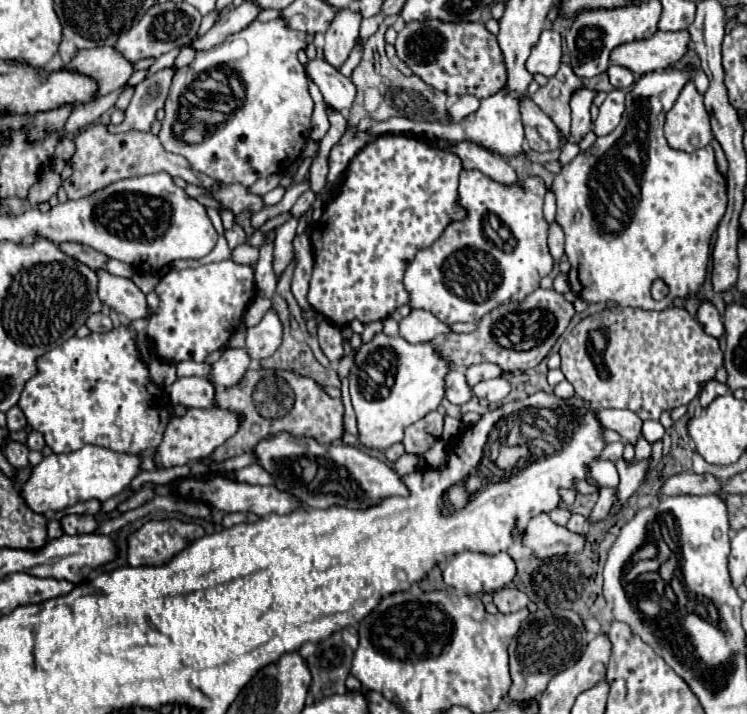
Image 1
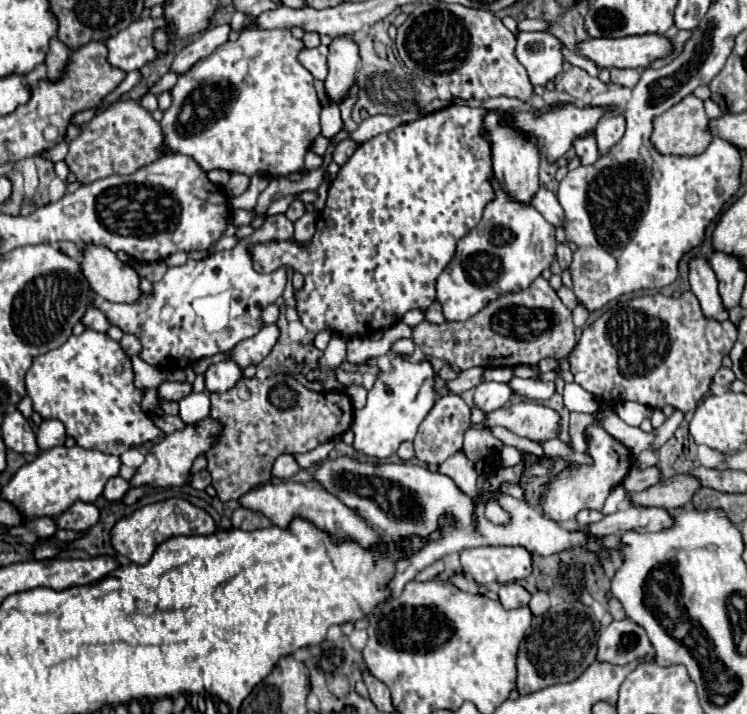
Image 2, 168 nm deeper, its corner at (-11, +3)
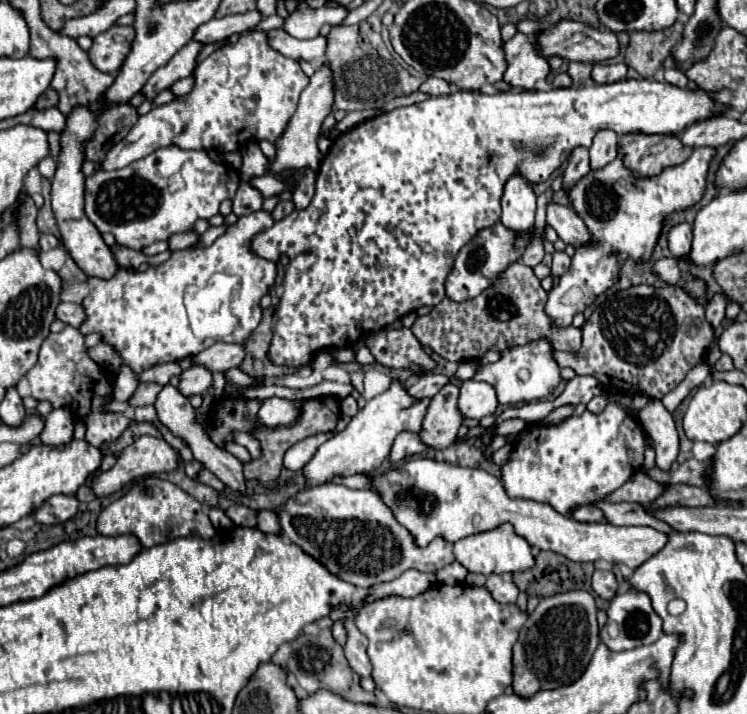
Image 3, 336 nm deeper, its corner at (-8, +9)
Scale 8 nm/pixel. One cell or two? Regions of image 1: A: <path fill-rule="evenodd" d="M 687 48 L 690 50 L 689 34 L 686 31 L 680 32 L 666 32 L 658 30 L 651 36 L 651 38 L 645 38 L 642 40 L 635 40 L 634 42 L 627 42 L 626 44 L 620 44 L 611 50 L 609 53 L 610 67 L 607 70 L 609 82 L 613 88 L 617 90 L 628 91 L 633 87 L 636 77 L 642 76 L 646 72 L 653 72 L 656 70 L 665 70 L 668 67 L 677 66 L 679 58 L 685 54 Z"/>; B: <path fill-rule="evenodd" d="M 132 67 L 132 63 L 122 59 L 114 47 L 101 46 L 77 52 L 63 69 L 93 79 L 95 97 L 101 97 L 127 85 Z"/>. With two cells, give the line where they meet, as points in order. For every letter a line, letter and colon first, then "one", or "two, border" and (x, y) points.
A: two, border (610, 65), (615, 64), (626, 67), (635, 77)
B: one

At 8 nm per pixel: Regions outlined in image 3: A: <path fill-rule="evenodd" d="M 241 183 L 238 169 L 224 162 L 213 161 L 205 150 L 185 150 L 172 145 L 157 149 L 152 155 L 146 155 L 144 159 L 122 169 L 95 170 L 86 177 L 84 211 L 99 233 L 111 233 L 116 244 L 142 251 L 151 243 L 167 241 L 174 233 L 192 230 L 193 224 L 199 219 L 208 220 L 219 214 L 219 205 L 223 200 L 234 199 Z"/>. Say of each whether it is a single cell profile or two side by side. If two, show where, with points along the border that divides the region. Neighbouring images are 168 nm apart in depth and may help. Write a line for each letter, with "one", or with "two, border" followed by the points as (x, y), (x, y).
A: one

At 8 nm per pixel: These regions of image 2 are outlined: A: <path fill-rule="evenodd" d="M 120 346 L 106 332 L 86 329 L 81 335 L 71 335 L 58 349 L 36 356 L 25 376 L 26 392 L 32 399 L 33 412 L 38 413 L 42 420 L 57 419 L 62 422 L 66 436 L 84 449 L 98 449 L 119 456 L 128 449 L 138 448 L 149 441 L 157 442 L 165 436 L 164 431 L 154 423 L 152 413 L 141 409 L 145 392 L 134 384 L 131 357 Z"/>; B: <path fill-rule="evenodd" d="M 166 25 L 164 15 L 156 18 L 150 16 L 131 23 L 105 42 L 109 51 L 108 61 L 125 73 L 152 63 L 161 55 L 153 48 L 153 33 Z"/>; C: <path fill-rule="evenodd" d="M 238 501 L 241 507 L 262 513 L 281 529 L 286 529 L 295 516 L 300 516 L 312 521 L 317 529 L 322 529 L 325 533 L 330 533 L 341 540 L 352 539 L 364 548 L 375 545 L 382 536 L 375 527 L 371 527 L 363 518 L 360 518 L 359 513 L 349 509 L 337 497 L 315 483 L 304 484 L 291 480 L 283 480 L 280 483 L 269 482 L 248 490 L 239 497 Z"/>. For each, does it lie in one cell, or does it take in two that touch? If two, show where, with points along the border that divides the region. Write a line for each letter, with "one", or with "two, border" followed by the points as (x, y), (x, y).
A: one
B: one
C: one

